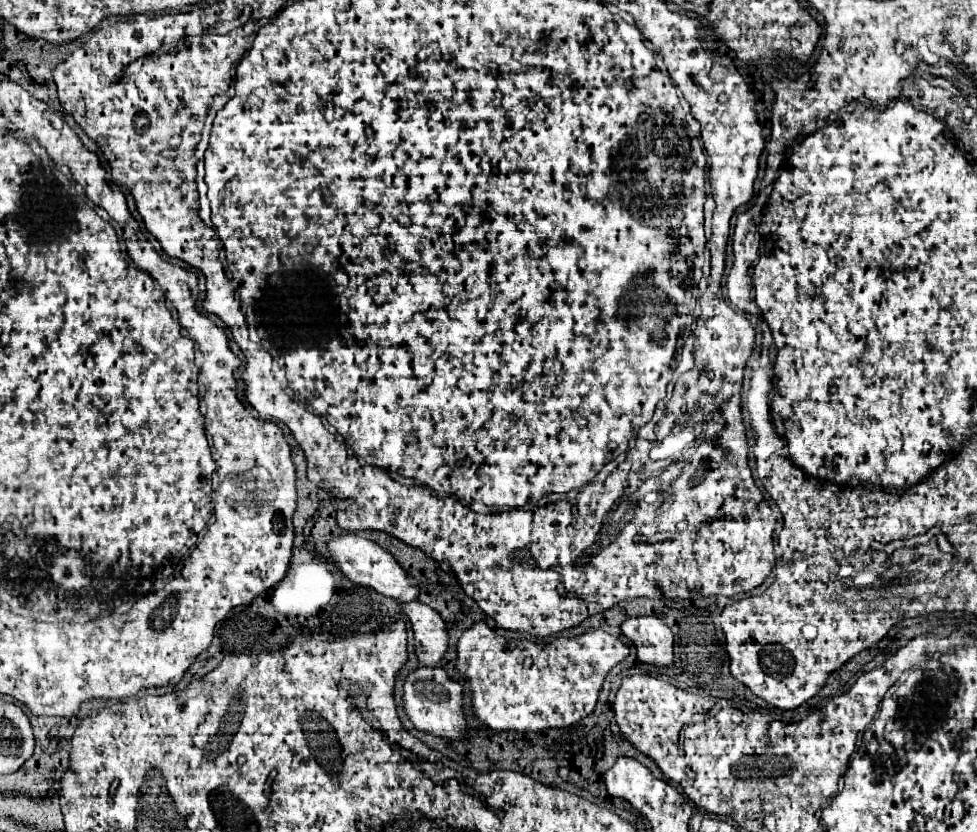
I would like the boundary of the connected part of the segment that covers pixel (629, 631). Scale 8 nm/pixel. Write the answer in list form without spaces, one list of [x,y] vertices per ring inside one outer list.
[[[640,616],[628,618],[622,624],[622,634],[636,646],[638,660],[666,668],[674,662],[672,652],[672,632],[670,628],[656,616]]]

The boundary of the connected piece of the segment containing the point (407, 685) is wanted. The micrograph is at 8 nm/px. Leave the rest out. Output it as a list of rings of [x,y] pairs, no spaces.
[[[422,666],[414,670],[404,682],[404,708],[408,712],[408,718],[414,722],[418,730],[430,732],[434,736],[444,736],[450,740],[462,740],[468,736],[470,728],[464,718],[462,698],[464,698],[464,686],[456,680],[450,680],[442,666],[438,668]]]

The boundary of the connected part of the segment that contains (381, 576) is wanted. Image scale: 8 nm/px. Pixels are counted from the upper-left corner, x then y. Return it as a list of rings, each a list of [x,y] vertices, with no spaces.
[[[342,534],[342,536],[330,540],[328,550],[332,552],[332,558],[338,564],[338,568],[342,570],[342,574],[346,578],[350,578],[352,582],[368,586],[368,588],[374,588],[378,594],[396,598],[400,602],[418,600],[418,594],[420,594],[418,580],[408,576],[404,572],[404,568],[384,548],[380,548],[376,542],[366,540],[366,538],[358,536],[358,534]]]

